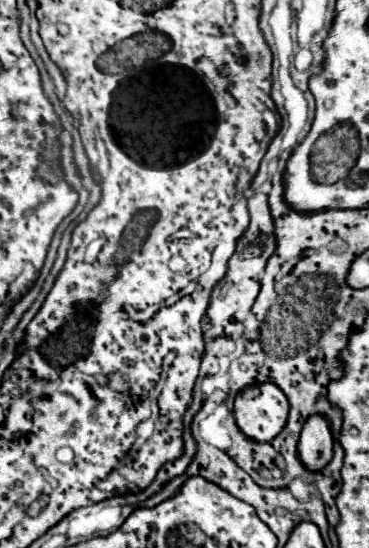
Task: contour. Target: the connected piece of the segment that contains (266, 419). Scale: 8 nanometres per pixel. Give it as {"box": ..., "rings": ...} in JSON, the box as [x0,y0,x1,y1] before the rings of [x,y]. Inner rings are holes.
{"box":[234,383,288,441],"rings":[[[272,383],[242,389],[234,399],[234,419],[238,429],[252,441],[274,439],[288,419],[288,399]]]}

